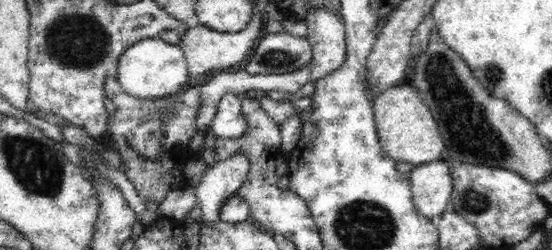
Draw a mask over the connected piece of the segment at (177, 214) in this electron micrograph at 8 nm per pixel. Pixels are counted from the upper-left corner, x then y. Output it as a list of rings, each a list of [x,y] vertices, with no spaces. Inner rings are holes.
[[[185,186],[179,190],[171,190],[158,203],[156,213],[161,219],[170,219],[170,221],[179,221],[187,223],[189,219],[189,211],[193,206],[199,205],[196,199],[196,190],[193,187]]]

